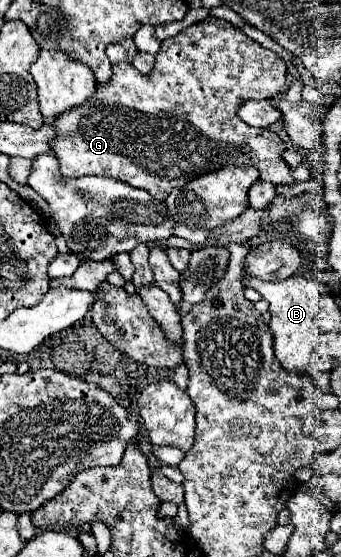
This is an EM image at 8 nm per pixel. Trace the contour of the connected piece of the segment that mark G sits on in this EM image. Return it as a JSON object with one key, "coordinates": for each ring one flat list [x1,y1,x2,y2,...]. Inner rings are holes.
{"coordinates":[[207,17,205,21,183,29,175,37,161,41,161,49,155,55,155,67,149,77,141,75,129,63,113,65,111,81,97,85,95,97,55,119,53,125,57,129,57,139,51,145,65,177,105,175,131,187,145,189,157,201,165,201,171,189,227,165,255,167,263,181,273,185,293,185,293,171,281,157,285,143,275,133,253,129,237,117,239,103,247,99,270,99,286,89,287,69,277,53,255,43,229,21]]}

